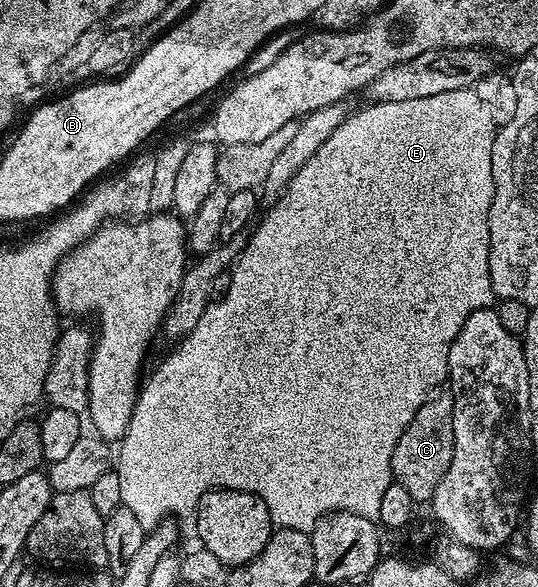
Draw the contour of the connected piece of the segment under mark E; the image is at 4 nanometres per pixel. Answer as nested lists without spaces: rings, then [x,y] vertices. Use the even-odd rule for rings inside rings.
[[[474,88],[449,90],[445,94],[433,94],[433,98],[409,98],[409,102],[371,102],[366,106],[368,108],[363,108],[360,112],[359,109],[352,111],[347,120],[341,122],[341,126],[337,126],[337,130],[333,130],[333,134],[329,134],[329,142],[325,142],[325,146],[321,146],[321,150],[317,150],[317,154],[313,154],[313,158],[309,158],[309,162],[305,162],[305,166],[301,166],[301,170],[297,170],[293,182],[289,182],[283,195],[268,207],[271,209],[264,214],[263,221],[261,221],[261,216],[258,223],[254,225],[255,233],[251,237],[249,235],[246,237],[243,251],[239,253],[239,259],[230,267],[232,282],[229,290],[224,296],[218,297],[207,305],[207,312],[201,314],[201,322],[197,322],[197,326],[193,326],[191,333],[172,347],[175,349],[160,362],[159,369],[151,377],[148,375],[142,381],[139,396],[135,400],[135,409],[129,418],[129,426],[125,430],[123,439],[117,444],[117,471],[121,478],[123,507],[133,510],[137,522],[141,522],[144,533],[152,532],[162,520],[180,518],[179,516],[185,515],[186,512],[187,515],[194,513],[201,498],[214,488],[241,490],[259,496],[261,502],[265,502],[271,515],[271,523],[275,528],[288,528],[310,533],[322,516],[328,516],[330,512],[337,511],[361,514],[361,518],[378,521],[381,498],[393,482],[391,463],[393,462],[393,446],[397,446],[397,438],[401,438],[401,434],[405,434],[405,426],[409,426],[409,422],[413,422],[413,414],[417,414],[417,410],[421,410],[424,402],[437,391],[442,385],[439,383],[442,380],[444,383],[448,379],[449,346],[453,342],[453,338],[457,338],[461,326],[465,326],[465,320],[469,318],[469,314],[482,308],[490,308],[496,303],[497,297],[489,278],[489,210],[493,206],[493,194],[495,193],[491,159],[493,158],[493,142],[497,126],[493,122],[493,118],[489,118],[485,105],[477,99]]]

